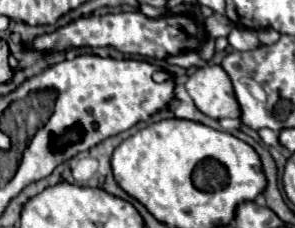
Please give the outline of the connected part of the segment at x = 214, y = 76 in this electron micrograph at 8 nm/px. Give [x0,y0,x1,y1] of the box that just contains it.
[187,65,241,119]

